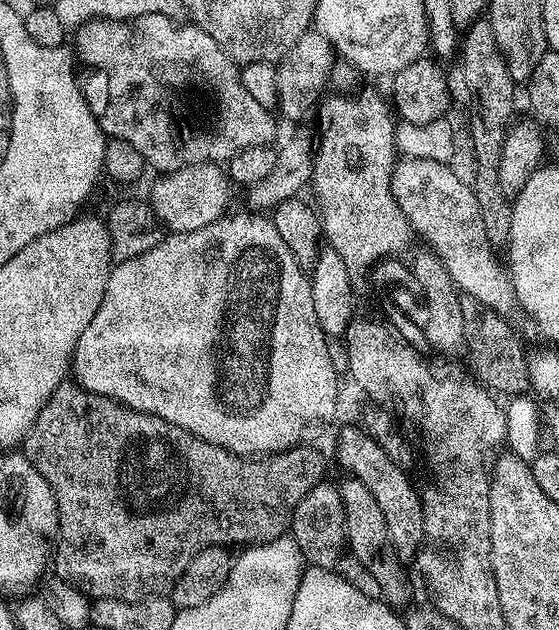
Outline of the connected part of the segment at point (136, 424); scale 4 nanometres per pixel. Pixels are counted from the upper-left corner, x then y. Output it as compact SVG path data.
M64 380L62 385L53 391L53 395L49 395L49 399L41 407L41 411L37 415L37 419L33 423L33 427L27 433L27 436L23 438L21 442L21 452L23 456L29 459L29 463L33 463L33 467L37 467L37 471L41 471L41 475L45 479L45 483L49 483L49 487L53 491L53 499L57 503L57 515L59 516L59 535L53 545L53 573L54 576L59 577L62 581L67 581L73 587L77 587L82 593L87 594L91 599L117 599L118 601L144 601L150 597L161 597L170 594L172 587L177 583L177 579L185 571L185 567L189 567L189 563L193 563L193 555L197 555L197 551L205 551L205 547L213 547L214 545L222 545L224 547L250 547L253 545L263 545L266 541L272 541L278 537L284 536L290 530L291 520L294 518L294 509L301 499L305 498L305 495L312 491L313 487L317 487L319 482L324 480L327 465L323 462L321 454L315 450L316 446L311 443L304 443L302 445L294 445L291 449L286 449L280 453L273 453L270 455L260 456L258 459L252 459L250 457L240 457L238 453L230 453L227 449L217 447L213 443L209 443L205 439L195 437L189 431L185 431L181 427L177 427L173 423L169 423L165 419L160 417L154 417L151 413L142 413L136 409L131 409L128 405L123 405L120 401L114 401L111 397L102 397L96 393L89 393L87 390L80 388L76 385L74 380Z

